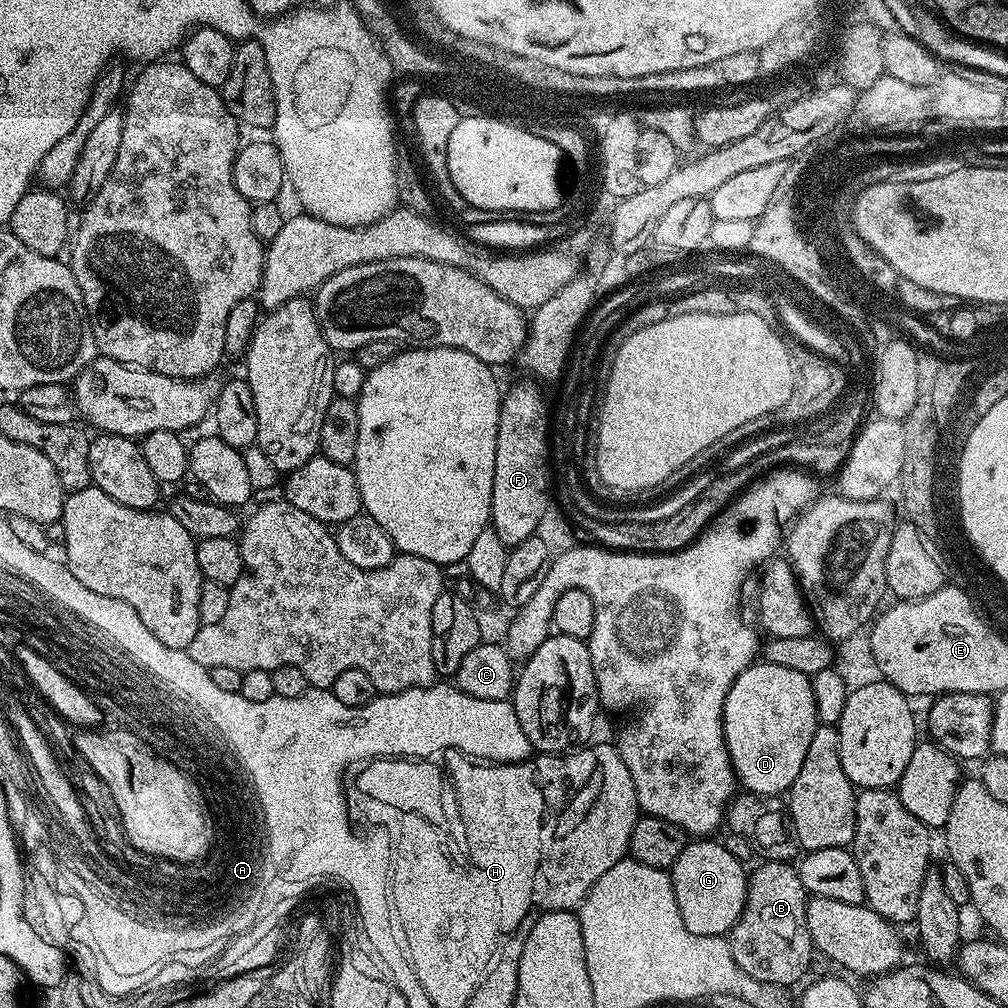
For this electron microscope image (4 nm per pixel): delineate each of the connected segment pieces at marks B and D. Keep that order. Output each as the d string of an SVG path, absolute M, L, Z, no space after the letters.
M782 860L760 863L764 864L751 869L744 909L736 925L727 933L728 949L734 962L738 962L750 978L761 984L789 986L807 974L814 957L810 930L806 926L806 906L810 897L802 886L799 871L791 863Z
M767 662L742 670L724 703L724 741L739 787L760 796L787 793L802 770L816 727L811 676Z

